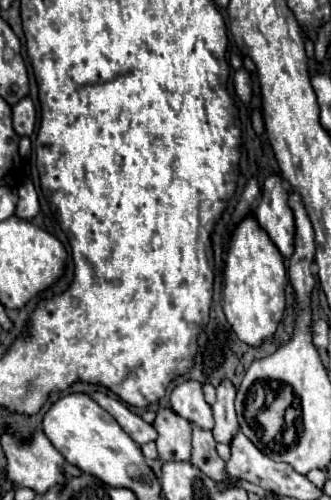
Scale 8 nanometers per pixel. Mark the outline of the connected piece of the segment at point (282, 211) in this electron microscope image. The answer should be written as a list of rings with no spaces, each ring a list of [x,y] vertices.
[[[271,174],[263,184],[263,200],[255,210],[255,218],[269,234],[283,256],[293,254],[295,216],[289,206],[289,190],[279,174]]]

